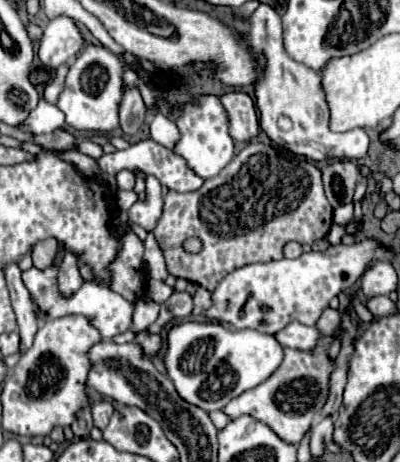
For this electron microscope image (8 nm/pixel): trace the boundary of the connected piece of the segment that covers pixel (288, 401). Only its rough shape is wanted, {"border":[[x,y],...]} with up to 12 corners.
{"border":[[333,335],[285,347],[279,369],[223,411],[299,443],[329,391]]}

